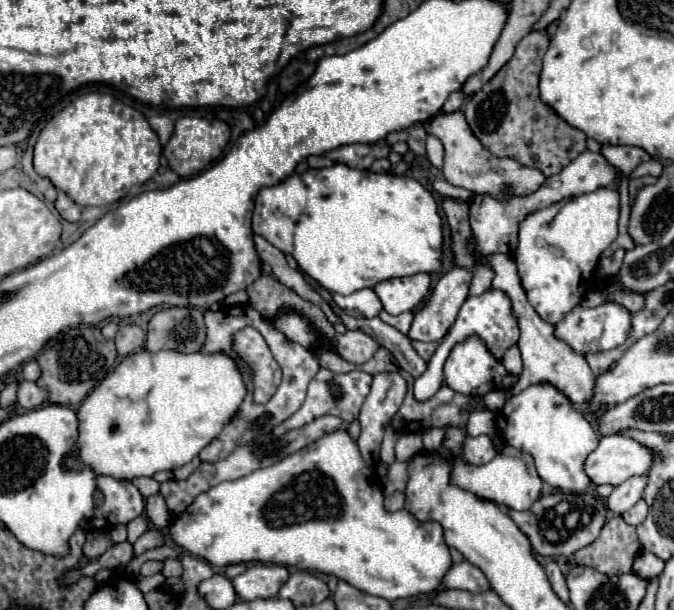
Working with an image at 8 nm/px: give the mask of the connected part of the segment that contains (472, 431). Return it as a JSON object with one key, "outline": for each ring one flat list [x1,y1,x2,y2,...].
{"outline":[[476,409,470,413,470,421,466,425,468,435,494,435,496,433,496,413,490,409]]}

